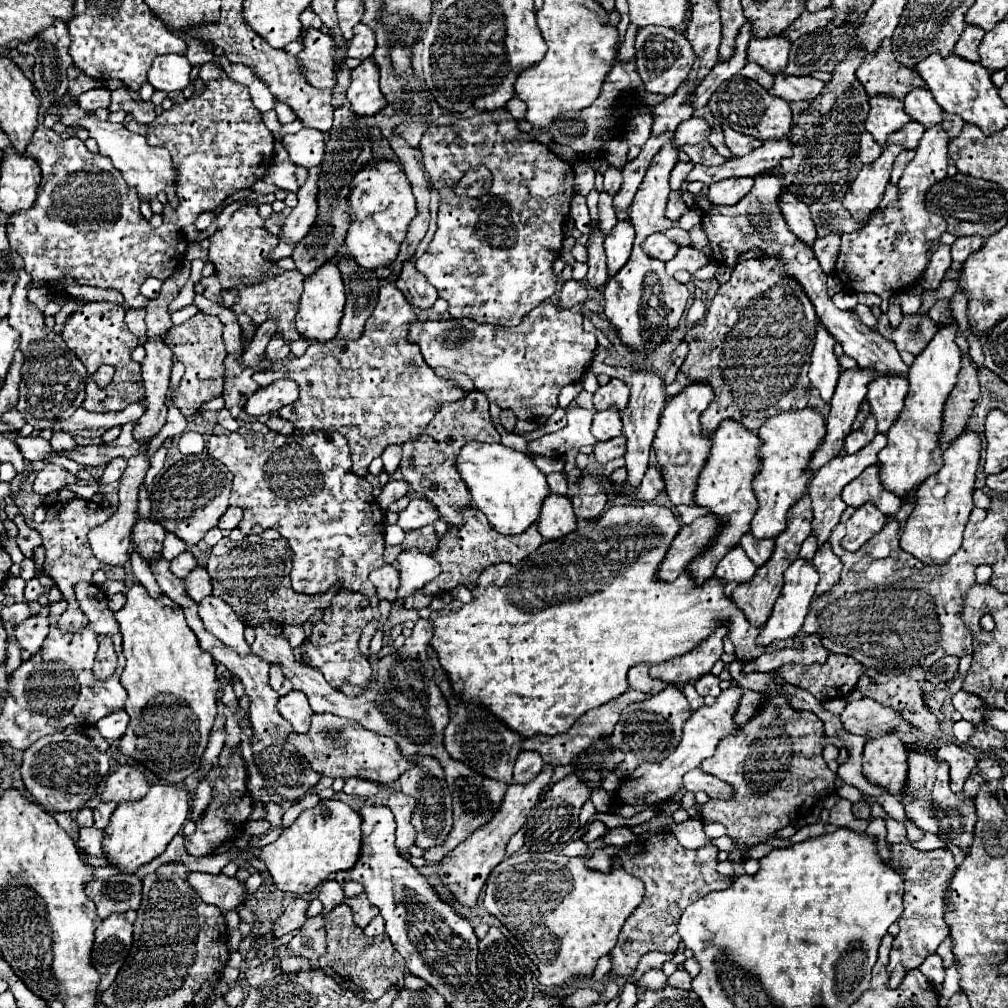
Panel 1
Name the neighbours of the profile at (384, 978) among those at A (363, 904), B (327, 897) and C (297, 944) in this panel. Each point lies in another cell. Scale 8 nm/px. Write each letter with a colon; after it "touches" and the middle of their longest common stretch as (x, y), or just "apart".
A: touches (352, 915)
B: touches (333, 908)
C: touches (325, 939)

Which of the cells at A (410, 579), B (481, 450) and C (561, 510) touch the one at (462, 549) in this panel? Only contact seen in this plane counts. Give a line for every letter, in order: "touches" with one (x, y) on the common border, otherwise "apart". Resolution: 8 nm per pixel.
A: touches (437, 574)
B: touches (495, 528)
C: touches (539, 532)

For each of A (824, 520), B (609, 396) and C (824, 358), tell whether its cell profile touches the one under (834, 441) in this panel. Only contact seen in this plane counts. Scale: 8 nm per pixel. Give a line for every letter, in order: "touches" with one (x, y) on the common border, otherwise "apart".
A: touches (826, 463)
B: apart
C: touches (835, 386)

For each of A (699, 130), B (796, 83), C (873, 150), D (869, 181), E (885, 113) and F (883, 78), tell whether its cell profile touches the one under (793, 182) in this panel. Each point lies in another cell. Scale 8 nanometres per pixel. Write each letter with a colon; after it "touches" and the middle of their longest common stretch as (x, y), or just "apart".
A: apart
B: touches (819, 95)
C: touches (858, 146)
D: touches (850, 183)
E: touches (867, 114)
F: touches (858, 79)

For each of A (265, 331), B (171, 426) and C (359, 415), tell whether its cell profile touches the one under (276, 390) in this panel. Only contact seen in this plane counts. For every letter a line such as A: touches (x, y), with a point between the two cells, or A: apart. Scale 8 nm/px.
A: apart
B: apart
C: touches (298, 392)

